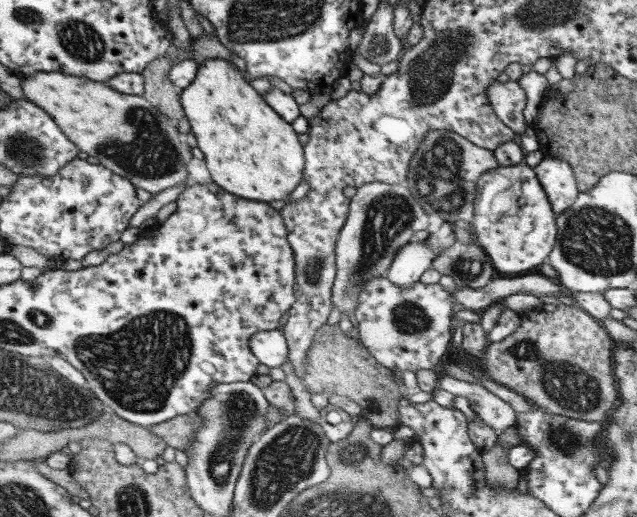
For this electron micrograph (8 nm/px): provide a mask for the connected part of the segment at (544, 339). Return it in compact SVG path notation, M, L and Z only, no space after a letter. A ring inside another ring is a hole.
M573 304L544 312L542 308L526 310L520 315L520 326L502 340L488 346L485 369L490 379L524 397L530 404L546 412L585 421L604 420L608 410L614 408L616 386L612 378L612 342L606 330L587 312Z

